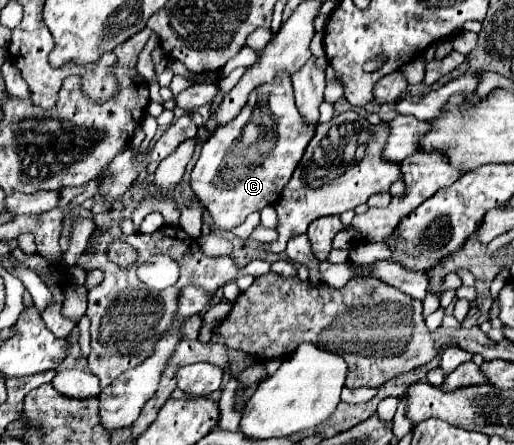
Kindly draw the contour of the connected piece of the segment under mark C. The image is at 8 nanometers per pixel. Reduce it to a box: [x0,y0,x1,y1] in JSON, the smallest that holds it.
[191,72,315,230]

